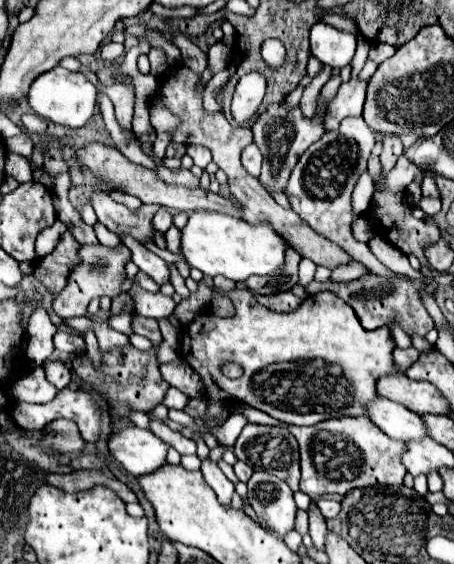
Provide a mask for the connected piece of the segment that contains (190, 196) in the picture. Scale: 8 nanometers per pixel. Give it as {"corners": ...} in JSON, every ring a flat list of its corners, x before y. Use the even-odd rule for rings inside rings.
{"corners":[[90,143,86,147,82,147,78,151,78,161,82,165,86,165,94,175,98,175,102,181,106,181,108,185,114,185,118,189,122,189,124,193,136,195,142,203,156,203,162,207,170,207,170,209,178,209,178,211,216,211,216,213,224,213,224,215,234,215,236,219,242,219,240,207,232,201,226,199,222,195,216,195,212,191,202,191,202,189,186,189,186,187,176,187,176,185,168,185,164,181,158,179,158,175,152,169,140,167,136,163,130,163,118,149,114,147,106,147,102,143]]}

